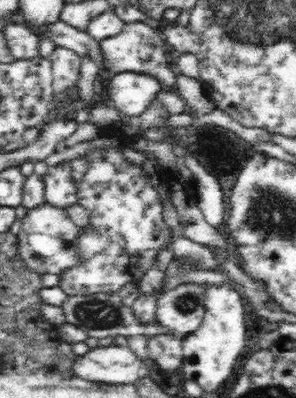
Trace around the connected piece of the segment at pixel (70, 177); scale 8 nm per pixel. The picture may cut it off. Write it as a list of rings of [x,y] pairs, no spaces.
[[[74,159],[62,160],[49,166],[43,174],[46,183],[46,201],[59,207],[78,205],[78,182],[74,180]]]

